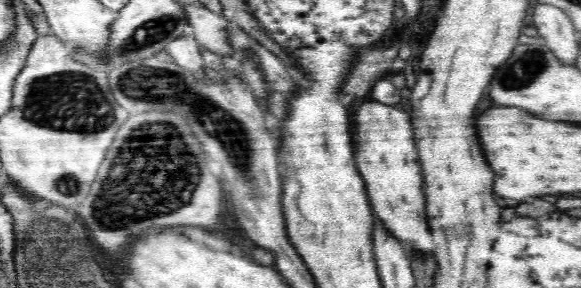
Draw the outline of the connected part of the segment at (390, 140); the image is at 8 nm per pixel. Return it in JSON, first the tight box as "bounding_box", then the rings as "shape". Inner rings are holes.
{"bounding_box":[355,99,435,259],"shape":[[[374,99],[361,104],[356,112],[355,165],[365,181],[368,202],[375,220],[379,221],[393,238],[415,249],[417,258],[435,259],[435,243],[431,223],[426,214],[424,181],[416,150],[410,115],[394,105],[383,105]]]}

